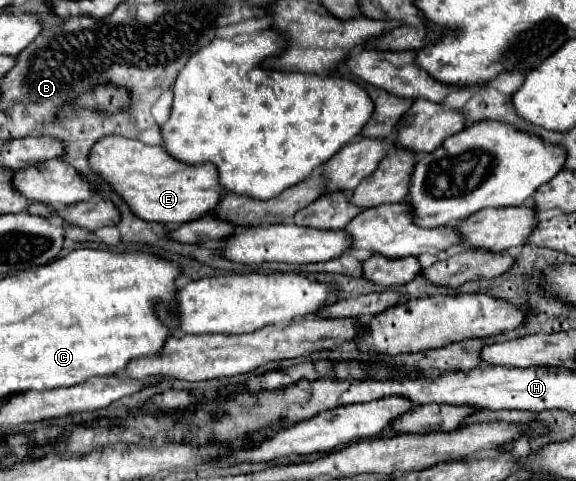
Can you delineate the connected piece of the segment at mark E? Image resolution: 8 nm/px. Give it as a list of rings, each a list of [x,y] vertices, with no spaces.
[[[107,136],[99,140],[91,150],[91,168],[107,180],[129,202],[131,210],[149,222],[185,224],[201,218],[217,208],[221,202],[221,184],[217,184],[217,168],[213,164],[191,166],[173,158],[161,146],[149,146],[141,140],[123,136]]]

